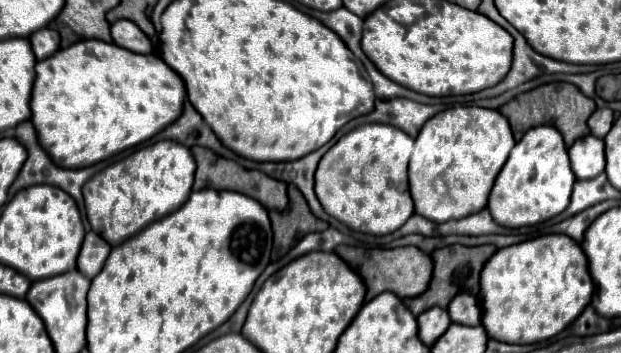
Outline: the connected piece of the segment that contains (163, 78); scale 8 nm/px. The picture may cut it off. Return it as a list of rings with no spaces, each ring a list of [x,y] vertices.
[[[79,40],[37,62],[37,78],[31,94],[31,122],[43,150],[61,168],[85,168],[111,158],[175,122],[183,110],[185,84],[155,54],[135,54],[101,40]]]

